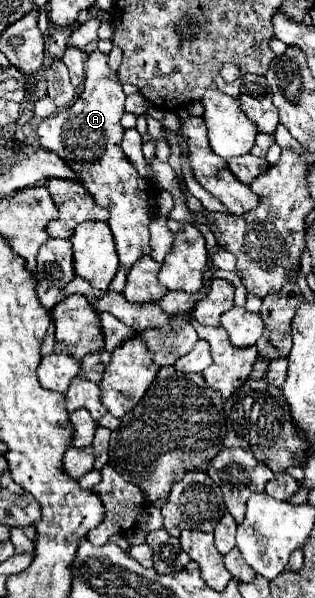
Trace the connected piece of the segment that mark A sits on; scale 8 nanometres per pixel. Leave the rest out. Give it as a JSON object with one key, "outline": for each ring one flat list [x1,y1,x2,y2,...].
{"outline":[[94,50,88,56,88,60,86,60,86,80,84,80,84,90,82,90,80,98,70,108,60,110,60,112,52,114,50,118,44,118,38,126,38,130,36,130,36,136,38,136,38,144,42,148,62,156,62,160,66,160,66,164,70,164,70,170,80,178,80,182,94,196,94,200,100,206,108,208,108,212,110,212,108,226,114,234,120,266,130,268,142,256,152,254,148,226,150,226,152,218,156,218,156,210,158,210,156,208,156,196,154,196,156,184,154,184,152,178,142,178,138,174,138,170,134,168,134,164,122,152,120,144,122,144,124,128,120,124,120,118,124,114,124,92,122,92,122,84,120,84,116,72,112,72,106,62,108,62,108,56,102,54,100,50]]}

